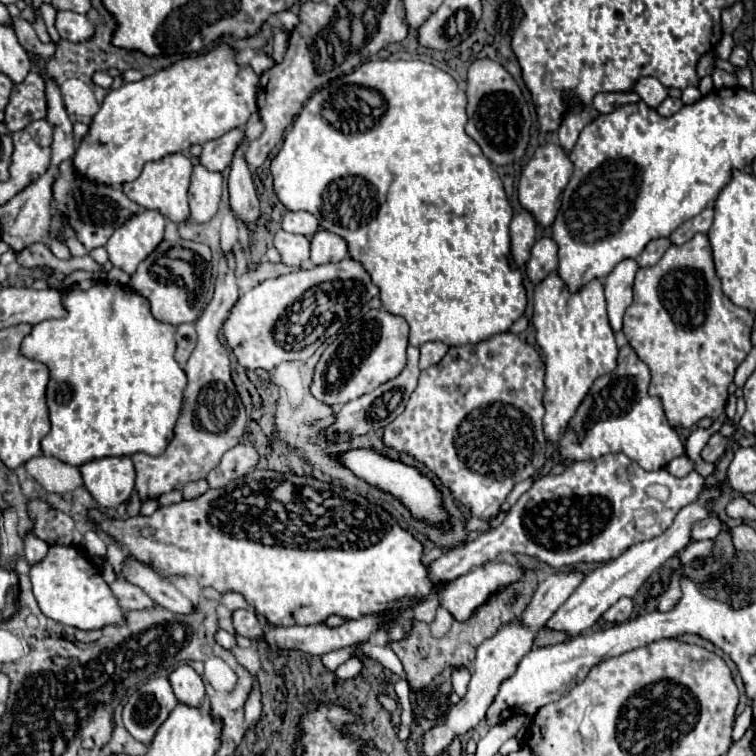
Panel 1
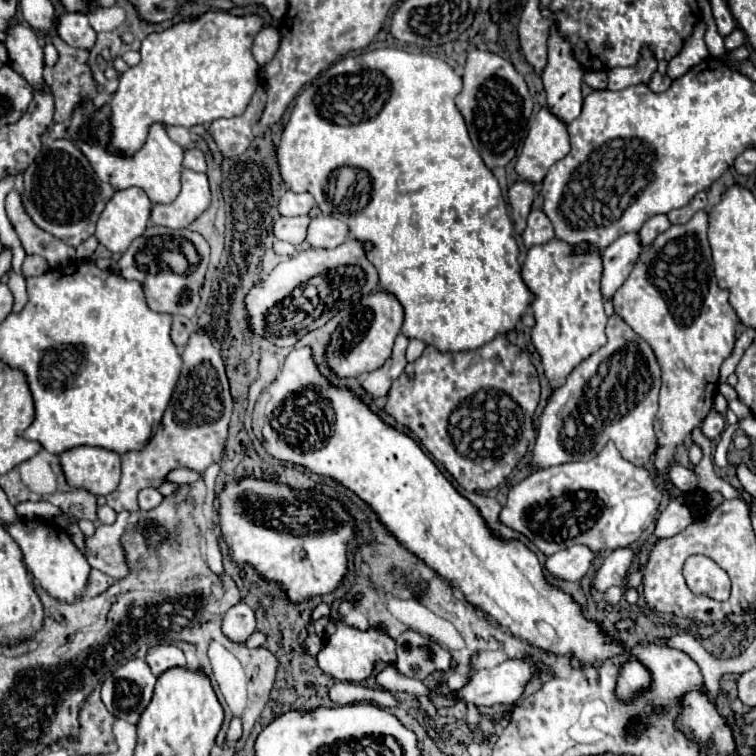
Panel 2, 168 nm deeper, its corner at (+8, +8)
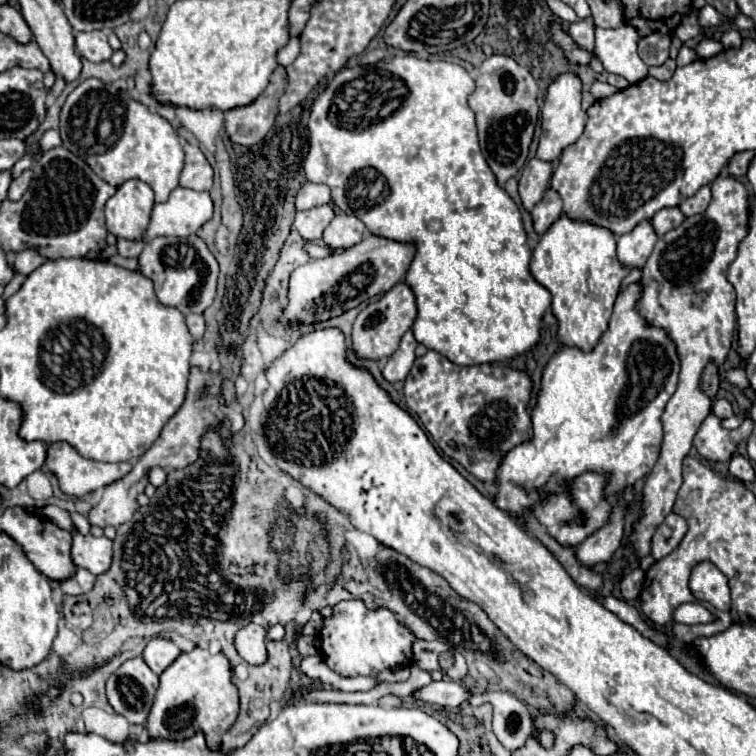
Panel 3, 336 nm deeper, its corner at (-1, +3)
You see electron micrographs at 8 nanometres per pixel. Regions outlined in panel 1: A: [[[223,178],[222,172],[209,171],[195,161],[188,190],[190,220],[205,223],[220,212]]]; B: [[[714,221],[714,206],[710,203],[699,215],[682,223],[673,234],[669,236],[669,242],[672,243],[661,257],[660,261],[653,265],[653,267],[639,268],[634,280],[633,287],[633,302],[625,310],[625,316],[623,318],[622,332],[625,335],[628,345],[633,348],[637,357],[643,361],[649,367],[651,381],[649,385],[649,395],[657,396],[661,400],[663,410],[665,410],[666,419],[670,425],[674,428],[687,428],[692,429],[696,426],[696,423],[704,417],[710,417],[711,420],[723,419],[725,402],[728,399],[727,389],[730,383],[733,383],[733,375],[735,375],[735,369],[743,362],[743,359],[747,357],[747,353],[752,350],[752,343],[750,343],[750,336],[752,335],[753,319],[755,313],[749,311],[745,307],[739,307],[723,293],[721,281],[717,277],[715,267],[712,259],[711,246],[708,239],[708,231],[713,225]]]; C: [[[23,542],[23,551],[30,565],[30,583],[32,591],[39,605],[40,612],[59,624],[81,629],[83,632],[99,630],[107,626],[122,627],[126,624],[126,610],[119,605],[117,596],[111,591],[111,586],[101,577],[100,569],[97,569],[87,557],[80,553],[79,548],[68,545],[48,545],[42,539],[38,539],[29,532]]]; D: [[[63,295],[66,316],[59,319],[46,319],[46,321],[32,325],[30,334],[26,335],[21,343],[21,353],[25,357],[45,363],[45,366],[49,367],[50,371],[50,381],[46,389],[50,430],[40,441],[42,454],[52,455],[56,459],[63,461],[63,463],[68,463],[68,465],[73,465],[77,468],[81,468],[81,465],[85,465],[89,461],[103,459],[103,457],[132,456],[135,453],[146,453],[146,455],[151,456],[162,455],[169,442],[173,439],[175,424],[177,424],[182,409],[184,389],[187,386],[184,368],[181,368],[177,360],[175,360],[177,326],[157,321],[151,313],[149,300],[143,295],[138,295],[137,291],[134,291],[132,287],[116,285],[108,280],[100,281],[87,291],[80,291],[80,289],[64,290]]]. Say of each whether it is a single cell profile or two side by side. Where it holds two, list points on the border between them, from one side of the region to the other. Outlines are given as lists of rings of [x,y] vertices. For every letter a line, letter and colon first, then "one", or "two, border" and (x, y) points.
A: one
B: two, border (707, 234), (698, 233), (679, 245), (671, 244)
C: two, border (49, 546), (45, 556), (30, 567)
D: one

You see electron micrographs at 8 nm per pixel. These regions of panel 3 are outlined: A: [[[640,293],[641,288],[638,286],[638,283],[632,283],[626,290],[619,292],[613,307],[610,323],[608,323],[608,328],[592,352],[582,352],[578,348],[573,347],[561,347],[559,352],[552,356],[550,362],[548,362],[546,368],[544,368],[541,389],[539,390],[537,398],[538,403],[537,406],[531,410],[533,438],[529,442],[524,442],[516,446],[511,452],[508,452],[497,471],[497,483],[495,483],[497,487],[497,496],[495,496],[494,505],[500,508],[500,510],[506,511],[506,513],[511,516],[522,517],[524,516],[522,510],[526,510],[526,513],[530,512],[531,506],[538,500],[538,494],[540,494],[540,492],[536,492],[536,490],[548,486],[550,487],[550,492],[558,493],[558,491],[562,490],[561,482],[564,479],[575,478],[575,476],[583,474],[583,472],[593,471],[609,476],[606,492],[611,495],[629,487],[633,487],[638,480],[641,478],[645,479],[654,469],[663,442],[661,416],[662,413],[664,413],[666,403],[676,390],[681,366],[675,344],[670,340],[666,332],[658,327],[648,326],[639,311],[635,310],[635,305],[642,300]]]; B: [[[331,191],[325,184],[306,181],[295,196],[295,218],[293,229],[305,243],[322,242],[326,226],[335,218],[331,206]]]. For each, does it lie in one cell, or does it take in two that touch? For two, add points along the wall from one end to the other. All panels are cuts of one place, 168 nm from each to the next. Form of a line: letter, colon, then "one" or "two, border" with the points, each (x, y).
A: one
B: two, border (330, 205), (326, 203), (297, 212)

